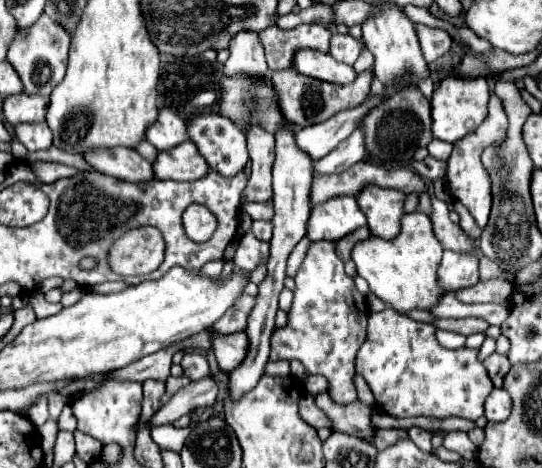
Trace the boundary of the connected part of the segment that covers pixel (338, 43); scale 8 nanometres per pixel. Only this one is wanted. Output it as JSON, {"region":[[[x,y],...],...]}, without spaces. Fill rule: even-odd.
{"region":[[[334,34],[330,54],[334,60],[352,66],[364,48],[366,48],[366,44],[362,40],[356,40],[348,34]]]}

